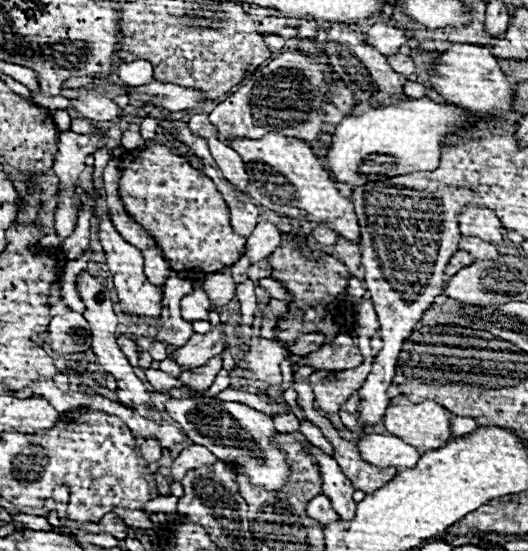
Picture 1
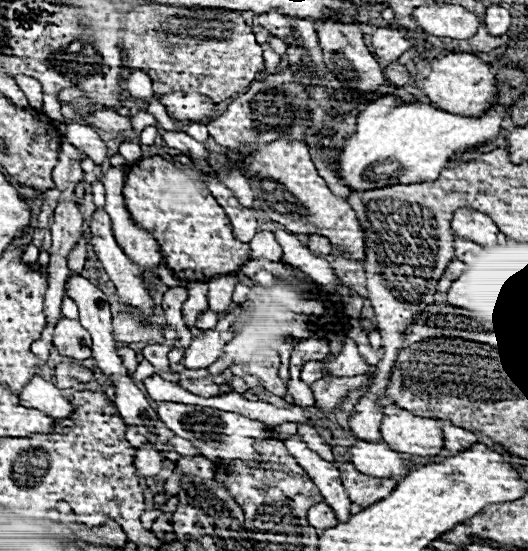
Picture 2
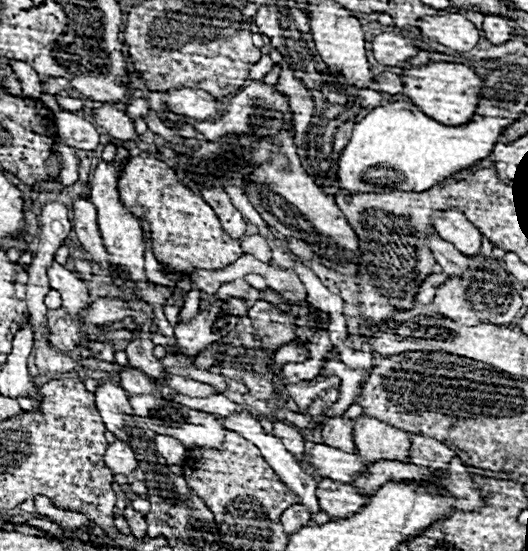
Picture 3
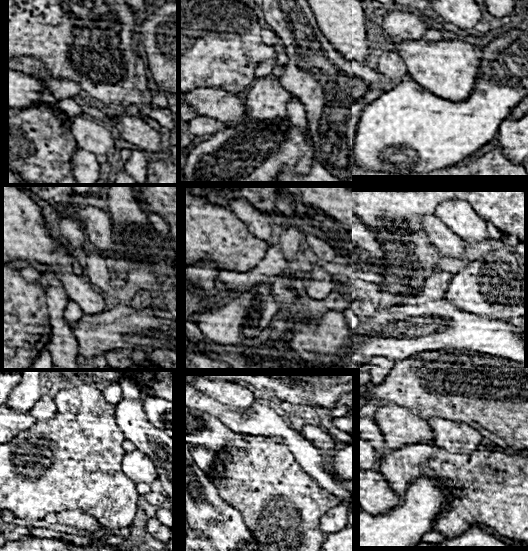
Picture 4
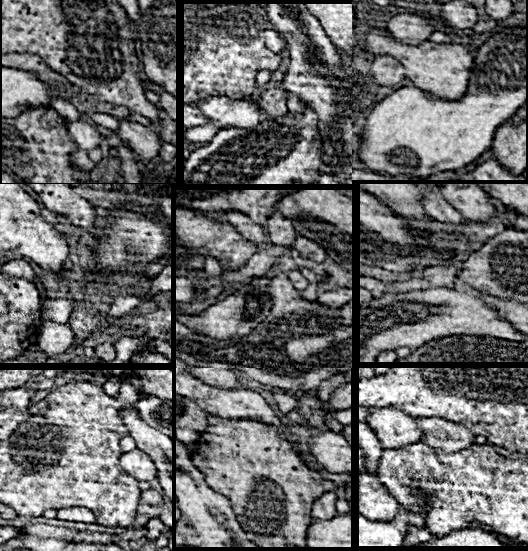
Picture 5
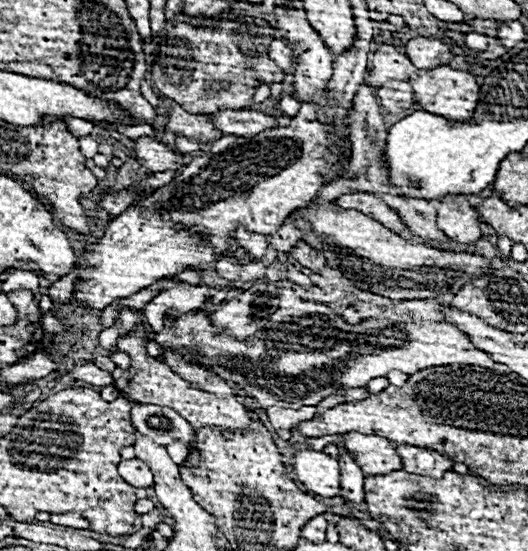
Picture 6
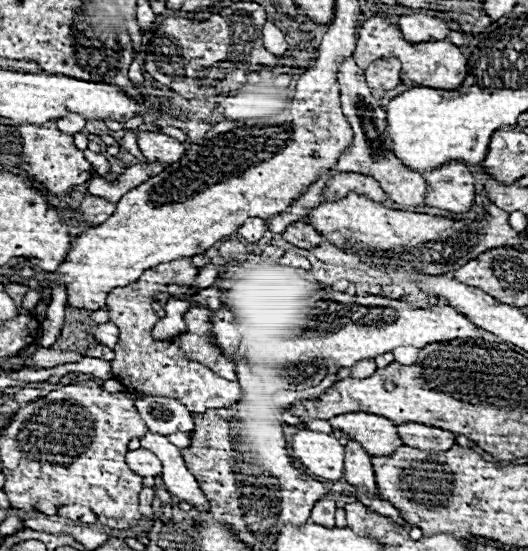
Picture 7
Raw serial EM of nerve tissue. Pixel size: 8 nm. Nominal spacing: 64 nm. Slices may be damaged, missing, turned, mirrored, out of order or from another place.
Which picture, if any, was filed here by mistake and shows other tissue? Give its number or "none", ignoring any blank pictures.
none

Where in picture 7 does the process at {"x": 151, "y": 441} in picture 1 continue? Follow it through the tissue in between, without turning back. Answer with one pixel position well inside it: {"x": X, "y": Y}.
{"x": 143, "y": 462}

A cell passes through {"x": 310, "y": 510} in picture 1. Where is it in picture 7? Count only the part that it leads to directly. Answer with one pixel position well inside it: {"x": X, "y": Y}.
{"x": 324, "y": 512}

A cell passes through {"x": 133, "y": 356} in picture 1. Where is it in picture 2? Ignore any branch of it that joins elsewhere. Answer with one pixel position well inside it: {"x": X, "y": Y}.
{"x": 129, "y": 358}

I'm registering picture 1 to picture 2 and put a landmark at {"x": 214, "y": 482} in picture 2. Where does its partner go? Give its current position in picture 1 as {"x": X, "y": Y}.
{"x": 215, "y": 472}

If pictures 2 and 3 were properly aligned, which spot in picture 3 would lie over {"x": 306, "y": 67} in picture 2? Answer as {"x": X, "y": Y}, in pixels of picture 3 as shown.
{"x": 302, "y": 71}

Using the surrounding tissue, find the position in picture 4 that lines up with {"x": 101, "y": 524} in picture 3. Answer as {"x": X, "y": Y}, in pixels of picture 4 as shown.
{"x": 125, "y": 534}

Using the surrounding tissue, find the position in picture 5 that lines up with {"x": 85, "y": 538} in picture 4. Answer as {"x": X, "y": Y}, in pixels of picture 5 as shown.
{"x": 84, "y": 536}

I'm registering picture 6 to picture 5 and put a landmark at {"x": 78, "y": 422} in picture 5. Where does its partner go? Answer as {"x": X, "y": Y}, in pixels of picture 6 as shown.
{"x": 77, "y": 428}

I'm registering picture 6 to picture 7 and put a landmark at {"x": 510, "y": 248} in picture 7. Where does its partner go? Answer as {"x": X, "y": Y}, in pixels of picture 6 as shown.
{"x": 511, "y": 274}

